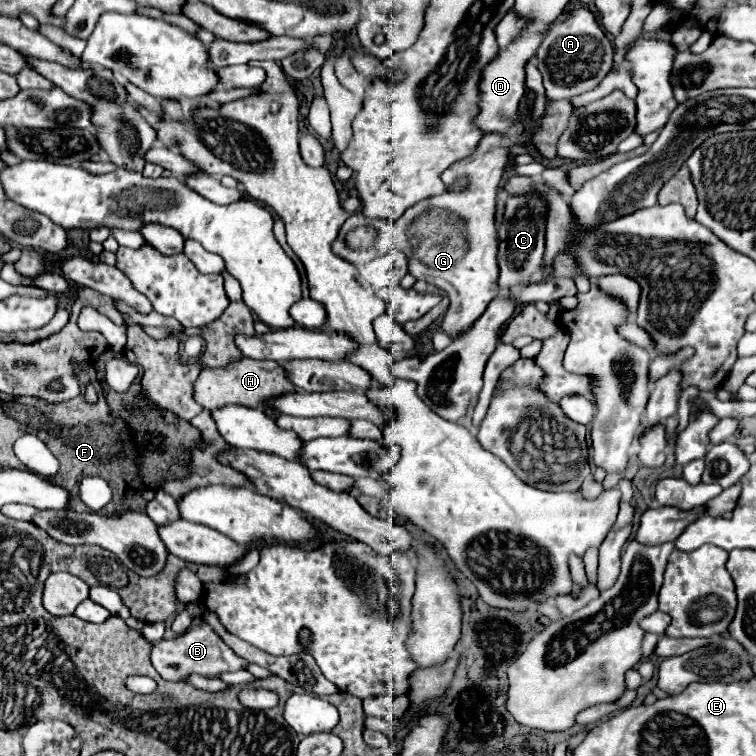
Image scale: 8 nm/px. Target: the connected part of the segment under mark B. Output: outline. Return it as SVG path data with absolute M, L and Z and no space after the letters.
M198 623L174 639L162 639L160 643L156 643L152 647L150 661L154 669L168 681L184 681L190 673L200 673L204 677L216 677L224 671L244 669L248 665L248 661L238 657L206 623Z

